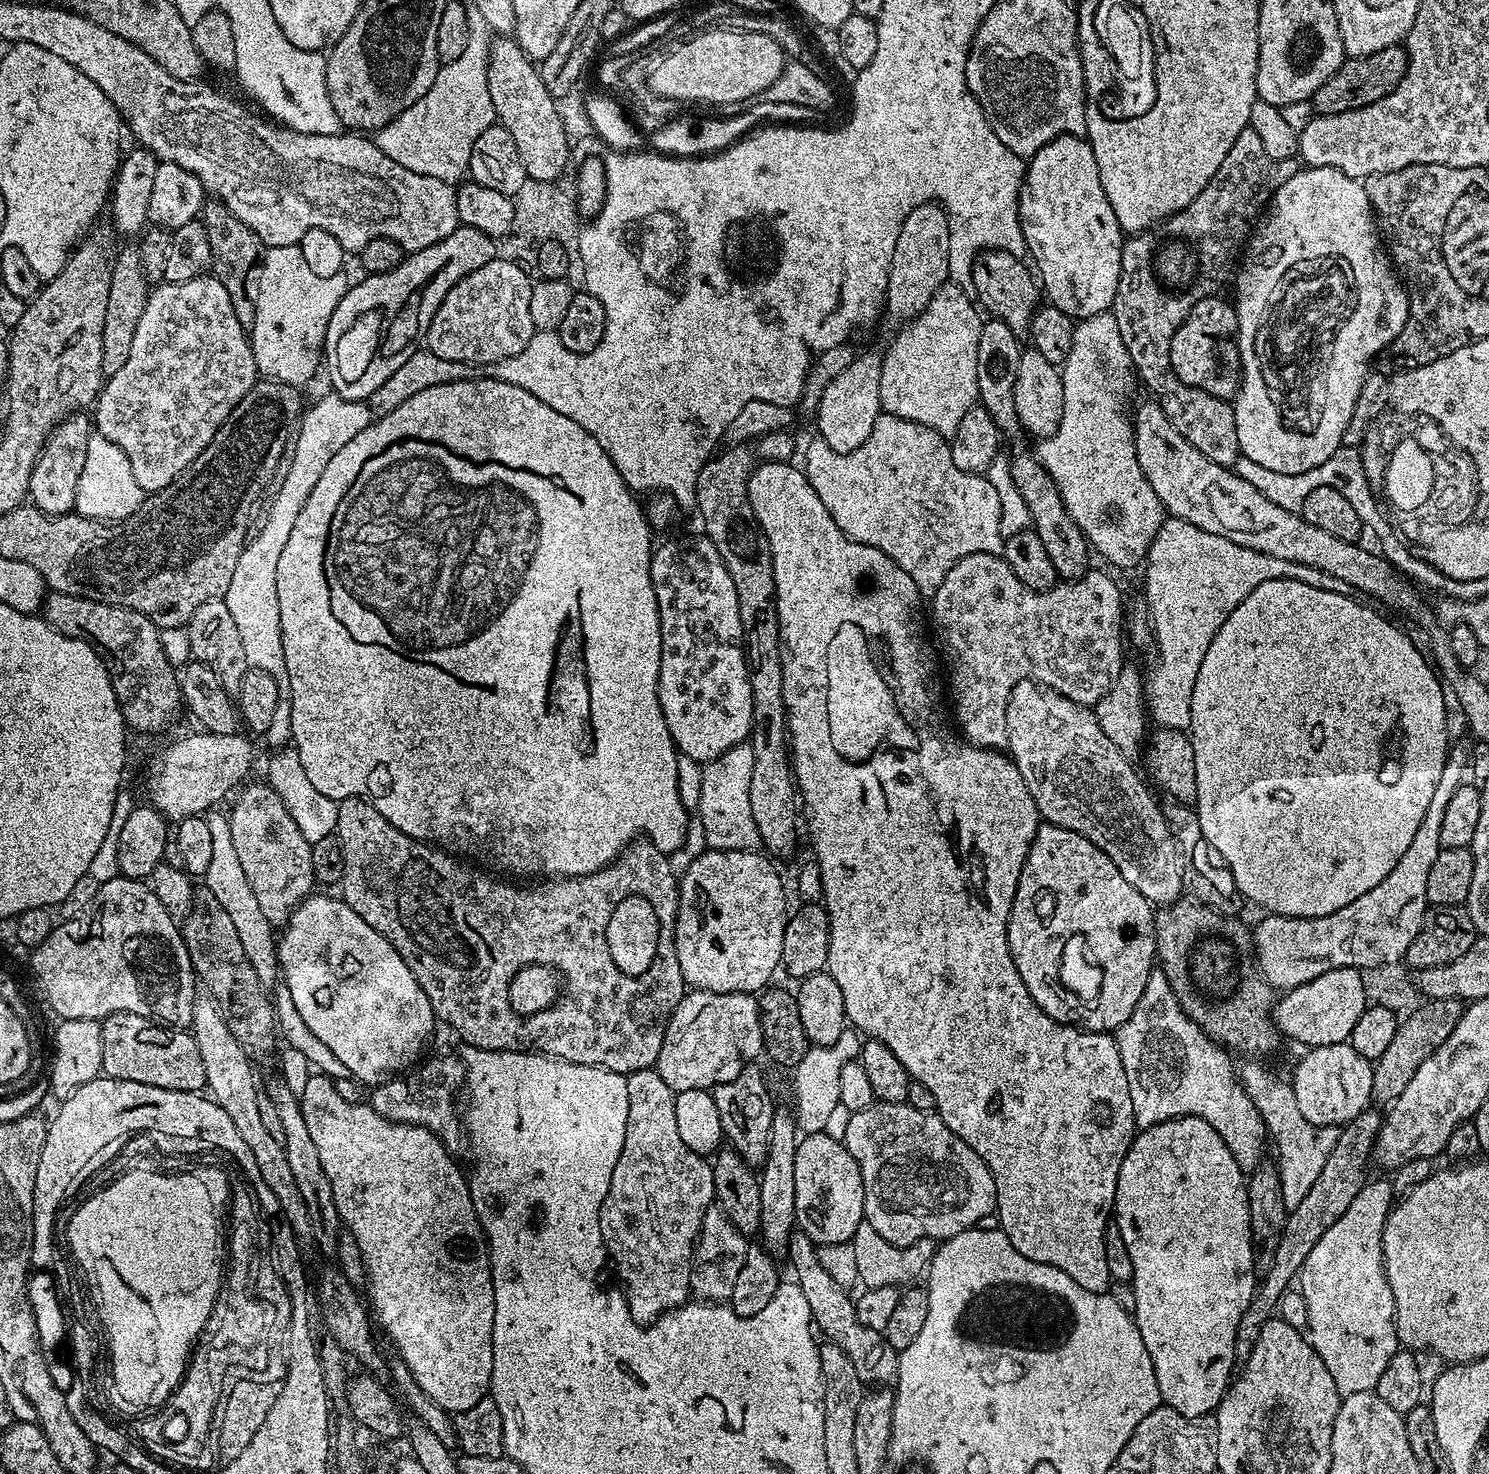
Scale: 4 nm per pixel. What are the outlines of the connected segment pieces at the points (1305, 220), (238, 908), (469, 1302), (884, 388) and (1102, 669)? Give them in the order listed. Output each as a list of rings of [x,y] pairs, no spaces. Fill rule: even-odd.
[[[1301,167],[1294,178],[1286,178],[1282,186],[1272,195],[1262,219],[1255,225],[1250,239],[1239,261],[1240,273],[1236,276],[1236,300],[1234,307],[1238,318],[1236,345],[1240,351],[1240,390],[1234,397],[1236,409],[1236,429],[1240,455],[1274,470],[1278,474],[1302,474],[1314,470],[1325,462],[1345,443],[1344,435],[1352,424],[1352,415],[1356,412],[1356,403],[1360,400],[1360,391],[1364,388],[1364,379],[1368,376],[1368,367],[1380,351],[1391,349],[1392,343],[1402,334],[1408,321],[1408,293],[1382,243],[1378,231],[1372,203],[1366,194],[1363,183],[1355,176],[1342,174],[1337,168]]]
[[[220,810],[209,811],[206,816],[211,833],[212,859],[202,877],[202,884],[210,890],[210,894],[214,894],[214,898],[218,898],[218,902],[222,902],[222,910],[230,914],[230,922],[234,922],[234,930],[238,930],[238,938],[242,941],[242,947],[246,949],[246,958],[250,958],[250,966],[254,966],[254,974],[265,986],[272,986],[277,983],[280,976],[280,959],[276,957],[278,942],[274,937],[274,926],[268,921],[266,914],[262,914],[258,898],[254,898],[254,890],[250,890],[250,882],[246,882],[242,861],[234,851],[234,838],[230,838],[228,817],[223,811],[218,811]]]
[[[323,1074],[309,1075],[306,1090],[302,1090],[298,1095],[302,1118],[306,1118],[306,1127],[310,1130],[310,1139],[318,1150],[322,1170],[326,1170],[326,1178],[330,1178],[330,1190],[334,1190],[334,1202],[340,1215],[340,1223],[345,1229],[352,1231],[357,1238],[367,1276],[368,1298],[366,1296],[366,1300],[370,1305],[370,1312],[375,1323],[379,1327],[380,1324],[384,1327],[385,1334],[392,1339],[393,1346],[400,1351],[397,1352],[399,1359],[406,1362],[410,1374],[414,1374],[414,1382],[422,1386],[422,1390],[432,1401],[445,1408],[449,1414],[470,1410],[470,1406],[475,1406],[490,1392],[491,1368],[494,1366],[494,1350],[491,1344],[491,1331],[494,1328],[494,1286],[488,1257],[488,1241],[484,1235],[484,1227],[480,1225],[476,1217],[465,1173],[460,1173],[459,1166],[452,1161],[452,1156],[444,1145],[447,1143],[429,1128],[388,1120],[382,1114],[375,1112],[371,1103],[368,1102],[346,1101],[335,1090],[333,1081]]]
[[[946,282],[936,291],[926,310],[915,320],[909,320],[904,328],[892,340],[888,353],[883,353],[880,361],[880,406],[883,411],[930,426],[951,438],[962,422],[962,414],[977,403],[978,390],[978,338],[980,337],[981,309],[967,292],[958,290],[958,286]]]
[[[994,552],[970,554],[948,571],[946,578],[942,578],[942,586],[930,597],[930,624],[936,627],[936,636],[940,639],[938,652],[943,667],[944,664],[948,667],[952,704],[956,707],[963,739],[977,748],[1007,749],[1006,706],[1014,686],[1023,680],[1045,684],[1070,698],[1070,702],[1085,706],[1095,706],[1110,690],[1125,663],[1126,648],[1124,644],[1116,648],[1116,620],[1104,620],[1104,612],[1100,612],[1100,608],[1088,608],[1084,600],[1088,600],[1088,592],[1080,596],[1080,584],[1075,580],[1057,582],[1045,592],[1030,590],[1018,582],[1018,574],[1010,570],[1003,555]]]

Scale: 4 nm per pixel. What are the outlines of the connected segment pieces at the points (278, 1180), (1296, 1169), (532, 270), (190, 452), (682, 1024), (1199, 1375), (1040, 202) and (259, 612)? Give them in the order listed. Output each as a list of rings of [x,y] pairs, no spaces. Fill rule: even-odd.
[[[207,994],[197,995],[192,1023],[192,1036],[198,1042],[198,1054],[202,1054],[202,1066],[206,1070],[206,1088],[211,1099],[215,1100],[222,1110],[234,1121],[239,1136],[246,1142],[250,1154],[254,1154],[254,1162],[258,1165],[258,1174],[266,1181],[266,1186],[278,1198],[280,1208],[284,1212],[284,1223],[292,1227],[297,1237],[312,1236],[312,1214],[302,1202],[302,1194],[294,1183],[294,1174],[286,1163],[286,1150],[283,1144],[275,1141],[262,1122],[259,1100],[262,1097],[256,1089],[256,1072],[253,1061],[242,1050],[238,1038],[230,1030],[227,1019],[220,1010],[220,1005]],[[212,1091],[212,1092],[211,1092]]]
[[[1246,1062],[1238,1068],[1240,1085],[1246,1090],[1247,1097],[1254,1102],[1259,1116],[1264,1122],[1265,1131],[1278,1150],[1276,1165],[1279,1180],[1282,1182],[1282,1194],[1285,1208],[1291,1210],[1306,1196],[1310,1186],[1318,1178],[1319,1171],[1326,1164],[1326,1158],[1337,1144],[1339,1129],[1334,1126],[1320,1127],[1313,1125],[1299,1113],[1296,1094],[1291,1083],[1258,1062]]]
[[[565,174],[554,180],[525,177],[513,196],[515,222],[513,229],[503,237],[498,248],[499,259],[514,262],[516,266],[532,281],[542,278],[537,264],[536,245],[546,239],[557,240],[570,261],[565,276],[574,292],[584,291],[586,270],[583,267],[580,230],[582,227],[579,211],[579,183],[571,175]]]
[[[211,274],[196,277],[192,281],[177,284],[164,282],[161,285],[161,288],[153,287],[151,289],[146,302],[146,310],[142,310],[142,318],[138,318],[138,330],[134,330],[130,359],[122,365],[122,370],[118,370],[118,374],[105,379],[94,405],[95,431],[105,436],[110,442],[114,442],[114,446],[118,446],[118,450],[122,450],[122,454],[126,454],[126,458],[130,458],[130,470],[134,470],[134,478],[138,482],[138,486],[142,486],[145,494],[161,492],[167,484],[174,482],[174,478],[182,467],[194,462],[194,458],[198,458],[198,454],[202,454],[202,450],[206,450],[206,446],[212,441],[214,434],[218,434],[218,430],[226,422],[226,418],[230,418],[234,406],[238,406],[238,402],[242,402],[244,395],[258,383],[252,342],[245,325],[238,322],[238,314],[234,314],[234,306],[230,302],[230,294],[226,294],[226,286],[222,286],[222,282],[218,282]]]
[[[692,990],[678,1002],[662,1038],[662,1050],[655,1062],[655,1070],[674,1093],[699,1088],[713,1089],[722,1082],[730,1082],[749,1062],[756,1062],[764,1052],[760,1002],[751,992],[701,992]]]
[[[1183,1116],[1155,1124],[1137,1131],[1132,1137],[1132,1145],[1126,1150],[1126,1158],[1122,1158],[1122,1166],[1118,1170],[1118,1182],[1116,1183],[1114,1223],[1122,1234],[1122,1242],[1126,1242],[1126,1254],[1130,1254],[1130,1263],[1134,1266],[1130,1285],[1130,1291],[1132,1291],[1130,1312],[1138,1326],[1138,1334],[1142,1334],[1142,1342],[1146,1342],[1146,1354],[1150,1354],[1150,1362],[1154,1366],[1154,1378],[1158,1378],[1161,1401],[1167,1407],[1178,1410],[1178,1414],[1186,1418],[1198,1418],[1215,1413],[1220,1399],[1228,1391],[1228,1385],[1234,1376],[1236,1327],[1246,1306],[1250,1306],[1250,1298],[1256,1293],[1258,1283],[1258,1269],[1256,1257],[1252,1251],[1252,1235],[1250,1234],[1250,1202],[1248,1201],[1246,1173],[1240,1169],[1238,1162],[1234,1162],[1234,1154],[1230,1154],[1230,1146],[1222,1142],[1218,1130],[1214,1130],[1210,1122],[1197,1116]]]
[[[1059,136],[1046,142],[1027,164],[1024,184],[1020,187],[1020,225],[1027,255],[1036,259],[1034,268],[1047,303],[1077,321],[1109,311],[1118,290],[1126,236],[1120,231],[1114,210],[1110,210],[1110,202],[1106,202],[1094,150],[1084,136]]]
[[[287,467],[283,469],[275,485],[272,499],[274,506],[271,507],[270,514],[266,519],[260,520],[262,531],[254,542],[245,544],[238,558],[238,566],[234,566],[234,574],[230,577],[230,586],[222,599],[230,610],[235,625],[238,626],[238,635],[242,638],[243,649],[246,650],[249,669],[257,668],[270,674],[270,678],[274,678],[278,686],[278,706],[274,709],[270,730],[262,734],[262,740],[269,744],[270,749],[277,750],[289,747],[292,738],[292,691],[286,670],[278,610],[278,558],[282,558],[286,538],[290,538],[290,530],[294,530],[294,521],[298,514],[302,514],[302,506],[306,506],[306,498],[298,498],[298,480],[292,478],[292,472]]]

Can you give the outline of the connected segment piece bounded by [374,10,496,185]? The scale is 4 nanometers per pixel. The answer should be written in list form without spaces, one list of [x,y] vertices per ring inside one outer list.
[[[475,10],[469,11],[468,21],[472,40],[466,42],[466,50],[462,50],[458,58],[441,63],[434,86],[374,136],[382,154],[394,158],[398,166],[406,166],[406,170],[414,170],[414,174],[426,174],[451,185],[465,179],[478,134],[491,128],[496,120],[488,85],[490,29]]]

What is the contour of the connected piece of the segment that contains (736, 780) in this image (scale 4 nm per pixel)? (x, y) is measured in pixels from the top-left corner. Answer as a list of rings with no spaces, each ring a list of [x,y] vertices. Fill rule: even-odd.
[[[745,742],[726,750],[716,760],[707,761],[702,768],[702,794],[698,797],[698,815],[704,831],[704,842],[709,849],[718,852],[754,852],[761,847],[762,831],[760,821],[754,818],[750,806],[750,774],[754,774],[754,750]]]

